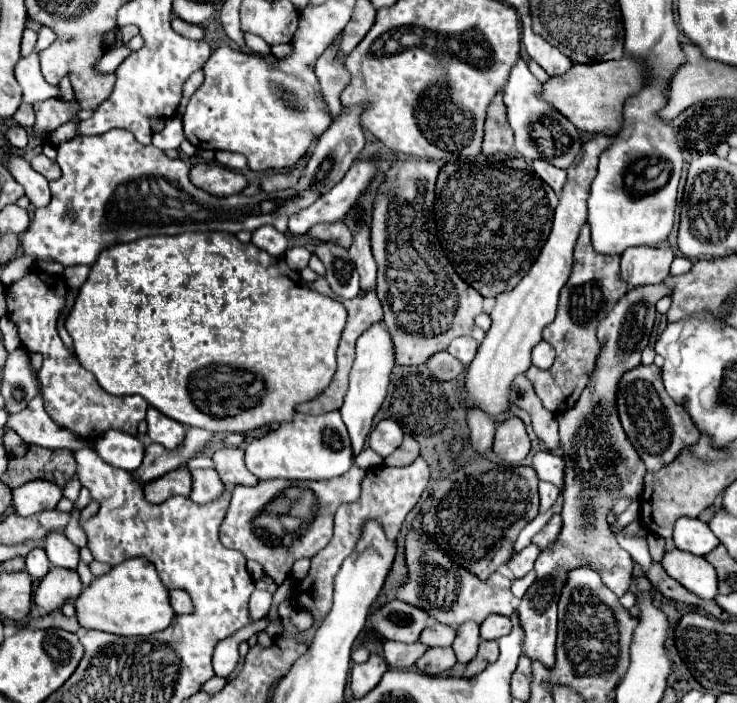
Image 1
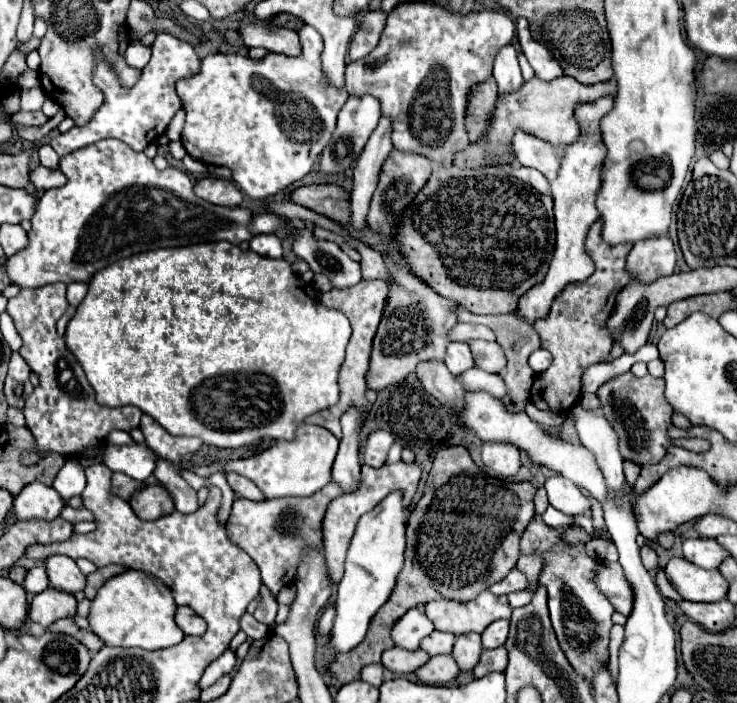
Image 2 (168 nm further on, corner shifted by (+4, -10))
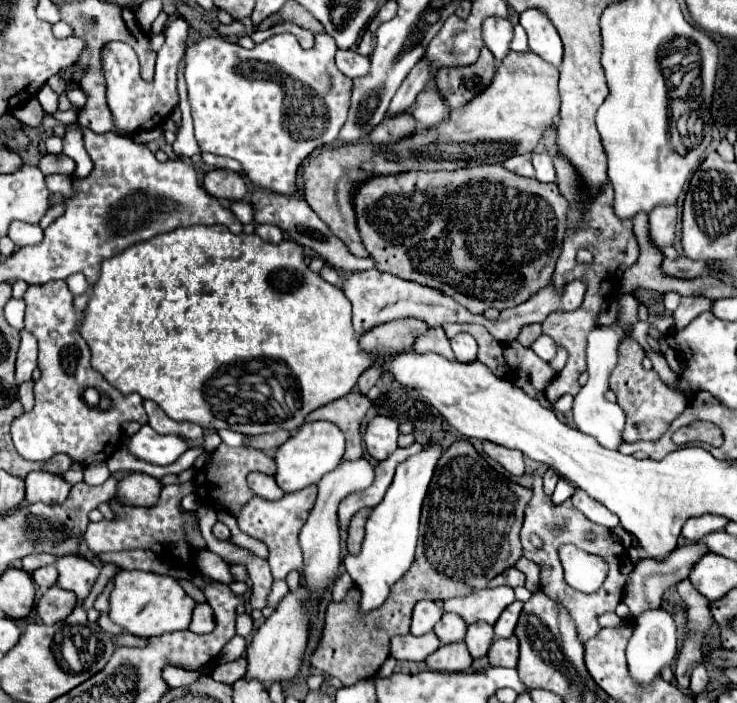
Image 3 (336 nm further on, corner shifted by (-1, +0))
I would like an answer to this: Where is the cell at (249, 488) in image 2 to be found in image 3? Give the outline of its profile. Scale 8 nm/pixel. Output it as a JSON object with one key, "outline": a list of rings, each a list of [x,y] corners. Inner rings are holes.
{"outline":[[[260,472],[248,474],[248,486],[256,496],[262,496],[266,500],[278,500],[278,498],[284,496],[284,492],[276,484],[276,480],[272,476],[266,476],[266,474],[260,474]]]}

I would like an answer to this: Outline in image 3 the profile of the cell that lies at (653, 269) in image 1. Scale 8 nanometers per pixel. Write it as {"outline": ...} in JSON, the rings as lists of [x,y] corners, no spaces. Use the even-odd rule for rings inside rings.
{"outline":[[[658,206],[648,214],[648,228],[650,228],[650,242],[664,250],[666,246],[674,244],[676,236],[676,206]]]}

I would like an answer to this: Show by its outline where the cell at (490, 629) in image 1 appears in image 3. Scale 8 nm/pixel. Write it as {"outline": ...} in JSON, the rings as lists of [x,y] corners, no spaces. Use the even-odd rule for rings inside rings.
{"outline":[[[512,602],[502,614],[500,618],[496,620],[494,624],[494,638],[508,638],[512,636],[514,632],[514,626],[518,622],[518,616],[520,616],[520,610],[522,610],[522,602]]]}

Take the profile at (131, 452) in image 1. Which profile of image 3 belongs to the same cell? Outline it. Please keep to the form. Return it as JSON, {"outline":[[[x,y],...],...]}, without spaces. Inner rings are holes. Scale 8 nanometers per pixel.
{"outline":[[[144,424],[136,434],[126,436],[124,448],[144,462],[166,466],[188,450],[188,442],[180,436],[162,436]]]}

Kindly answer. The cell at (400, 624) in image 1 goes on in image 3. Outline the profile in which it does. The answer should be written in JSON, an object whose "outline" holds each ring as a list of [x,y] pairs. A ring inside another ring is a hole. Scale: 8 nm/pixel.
{"outline":[[[420,600],[420,602],[414,606],[414,612],[412,612],[410,634],[422,636],[422,634],[430,632],[440,618],[442,618],[442,608],[440,608],[438,602]]]}

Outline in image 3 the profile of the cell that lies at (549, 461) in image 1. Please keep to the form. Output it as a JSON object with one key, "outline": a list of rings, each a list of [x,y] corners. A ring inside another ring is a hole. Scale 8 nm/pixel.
{"outline":[[[576,488],[574,494],[570,496],[570,500],[572,500],[572,504],[574,504],[580,512],[584,512],[592,522],[596,522],[596,524],[600,524],[600,526],[606,526],[606,528],[620,526],[616,514],[612,514],[604,504],[596,502],[596,500],[590,498],[588,494],[584,494],[584,490]]]}

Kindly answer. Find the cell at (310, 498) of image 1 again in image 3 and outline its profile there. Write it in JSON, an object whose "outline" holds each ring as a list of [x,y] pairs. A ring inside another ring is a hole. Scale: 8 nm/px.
{"outline":[[[308,486],[304,490],[298,492],[290,492],[284,494],[280,500],[264,500],[260,496],[254,496],[250,502],[246,502],[246,506],[242,506],[240,514],[236,516],[238,526],[242,532],[246,532],[248,536],[262,540],[270,554],[268,554],[268,564],[272,568],[272,576],[274,578],[286,578],[288,572],[292,570],[300,570],[302,566],[302,550],[298,544],[298,532],[304,526],[314,502],[316,502],[316,494],[318,488],[316,486]]]}

